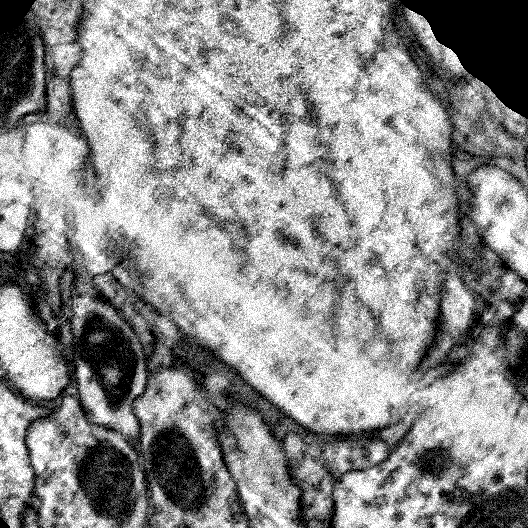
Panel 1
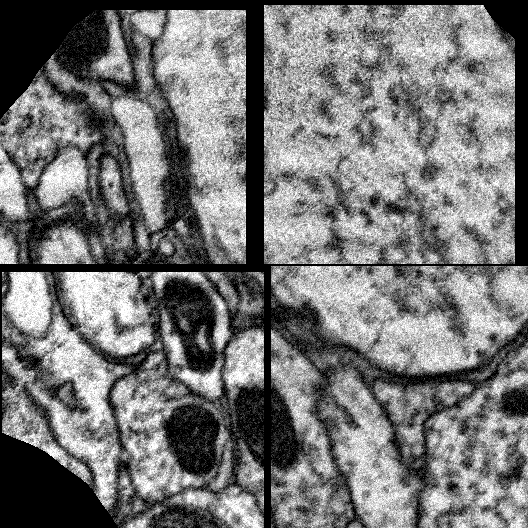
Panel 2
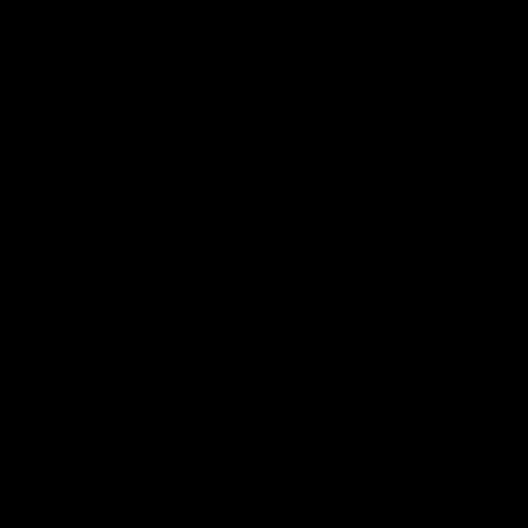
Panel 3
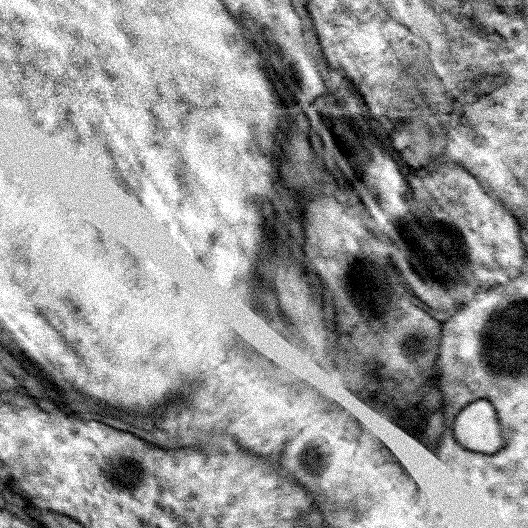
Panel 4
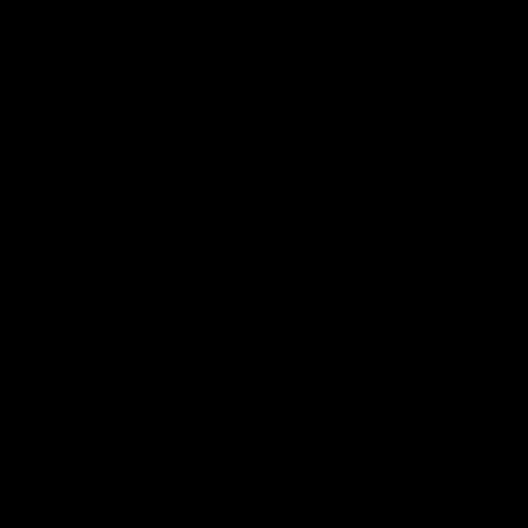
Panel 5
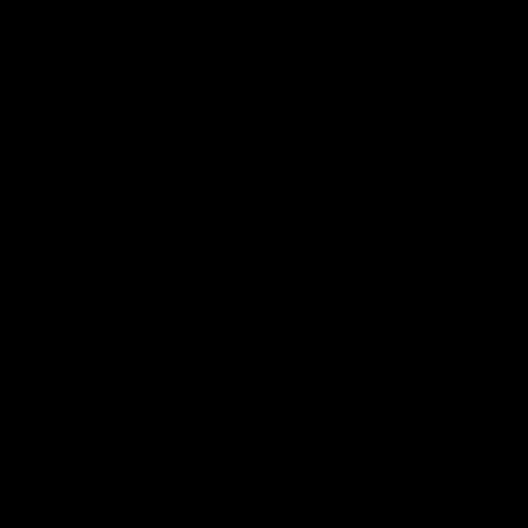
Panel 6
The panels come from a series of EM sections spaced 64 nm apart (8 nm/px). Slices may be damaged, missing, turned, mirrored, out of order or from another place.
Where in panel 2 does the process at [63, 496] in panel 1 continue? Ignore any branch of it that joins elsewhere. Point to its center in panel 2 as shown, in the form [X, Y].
[175, 439]

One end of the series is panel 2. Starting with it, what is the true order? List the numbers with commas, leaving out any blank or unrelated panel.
2, 1, 4

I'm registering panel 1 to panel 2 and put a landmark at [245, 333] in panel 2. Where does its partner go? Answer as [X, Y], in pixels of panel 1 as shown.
[162, 385]

